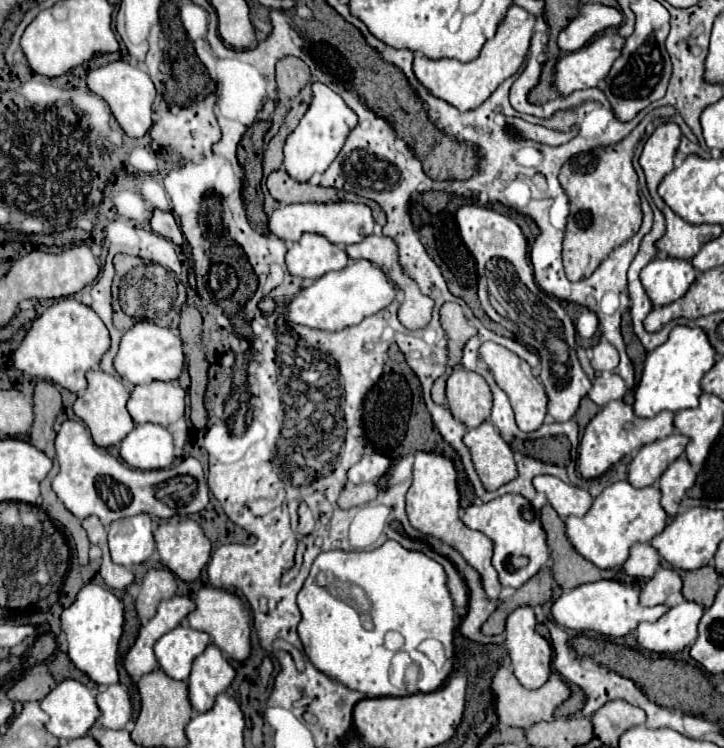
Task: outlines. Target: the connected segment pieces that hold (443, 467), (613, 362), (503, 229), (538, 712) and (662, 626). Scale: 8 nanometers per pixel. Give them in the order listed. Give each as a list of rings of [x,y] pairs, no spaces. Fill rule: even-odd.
[[[417,452],[415,454],[415,466],[413,466],[413,484],[406,494],[406,513],[411,522],[411,526],[423,534],[429,534],[449,546],[453,546],[465,560],[467,564],[477,570],[481,578],[481,586],[485,590],[485,596],[489,600],[497,600],[501,592],[501,584],[497,578],[495,568],[491,566],[491,556],[493,556],[493,542],[475,530],[469,530],[461,520],[459,520],[459,490],[457,490],[457,474],[455,466],[449,458],[441,454],[425,454]]]
[[[601,338],[601,342],[593,348],[593,358],[591,358],[591,366],[599,372],[613,372],[619,364],[619,354],[613,348],[613,344],[609,344],[605,338]]]
[[[463,206],[457,210],[457,224],[463,242],[477,262],[479,302],[485,314],[513,332],[519,342],[533,346],[541,358],[539,382],[547,394],[547,412],[555,422],[567,422],[575,416],[581,398],[589,392],[591,380],[581,370],[575,356],[575,326],[561,302],[545,294],[533,280],[533,268],[527,260],[527,240],[521,228],[507,216],[481,208]]]
[[[505,664],[497,670],[497,674],[493,676],[493,684],[491,684],[491,690],[493,690],[493,700],[495,700],[495,712],[499,716],[499,722],[505,724],[505,726],[517,726],[517,728],[523,728],[527,730],[529,726],[537,724],[537,722],[543,722],[543,720],[551,720],[553,718],[553,712],[555,708],[565,702],[569,698],[569,688],[567,684],[563,682],[563,678],[553,672],[551,674],[551,688],[537,688],[537,690],[527,690],[523,688],[517,678],[513,676],[511,672],[511,666]]]
[[[681,602],[677,606],[671,606],[667,614],[663,614],[659,620],[655,622],[641,622],[637,626],[637,642],[649,650],[649,652],[657,652],[657,654],[663,654],[663,652],[679,652],[683,650],[685,646],[691,646],[697,638],[697,624],[703,616],[703,606],[699,604],[693,604],[693,602]]]

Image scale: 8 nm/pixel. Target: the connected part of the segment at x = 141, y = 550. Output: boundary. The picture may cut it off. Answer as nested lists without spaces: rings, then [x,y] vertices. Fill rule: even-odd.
[[[149,514],[115,520],[107,532],[111,560],[121,566],[145,562],[155,552],[153,524]]]

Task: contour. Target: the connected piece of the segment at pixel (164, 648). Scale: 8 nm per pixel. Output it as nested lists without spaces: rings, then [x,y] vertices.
[[[177,626],[155,642],[155,656],[163,672],[175,680],[187,680],[193,660],[205,650],[209,636],[193,628]]]

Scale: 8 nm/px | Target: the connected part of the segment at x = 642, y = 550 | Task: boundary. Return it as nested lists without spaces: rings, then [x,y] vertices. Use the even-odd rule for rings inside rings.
[[[635,544],[629,550],[629,560],[621,566],[621,570],[631,578],[651,578],[661,566],[661,558],[651,544]]]

